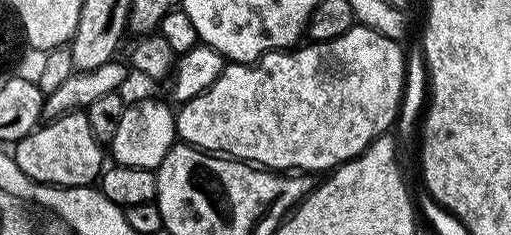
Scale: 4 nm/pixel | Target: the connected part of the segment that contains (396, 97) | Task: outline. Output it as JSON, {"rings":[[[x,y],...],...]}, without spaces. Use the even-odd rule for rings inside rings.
{"rings":[[[355,25],[352,29],[348,29],[348,33],[336,37],[332,41],[324,41],[323,43],[310,41],[307,44],[307,47],[298,45],[285,51],[269,51],[253,65],[227,62],[223,66],[220,77],[216,77],[216,81],[211,87],[204,89],[204,93],[192,97],[187,103],[183,103],[177,108],[177,138],[181,142],[189,143],[191,147],[200,148],[202,151],[209,151],[231,159],[241,159],[244,163],[279,173],[315,173],[314,171],[326,173],[362,154],[372,140],[378,139],[391,130],[390,126],[393,125],[394,118],[398,115],[398,106],[402,103],[402,78],[406,75],[406,63],[402,60],[401,49],[398,48],[401,47],[399,40],[384,37],[373,27]]]}

